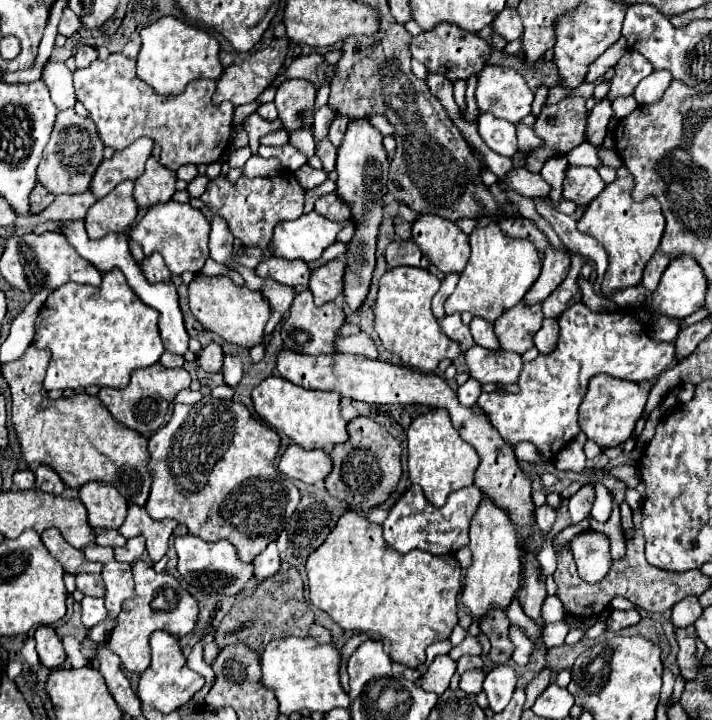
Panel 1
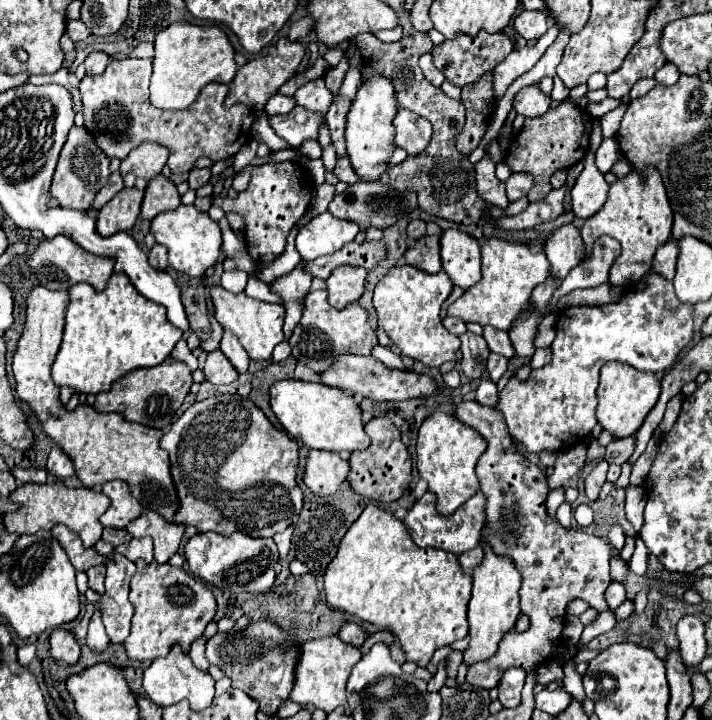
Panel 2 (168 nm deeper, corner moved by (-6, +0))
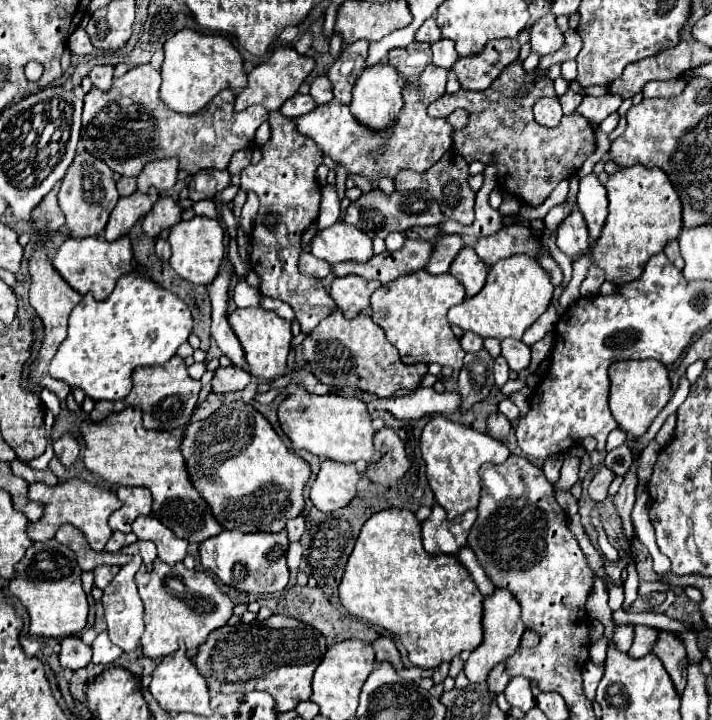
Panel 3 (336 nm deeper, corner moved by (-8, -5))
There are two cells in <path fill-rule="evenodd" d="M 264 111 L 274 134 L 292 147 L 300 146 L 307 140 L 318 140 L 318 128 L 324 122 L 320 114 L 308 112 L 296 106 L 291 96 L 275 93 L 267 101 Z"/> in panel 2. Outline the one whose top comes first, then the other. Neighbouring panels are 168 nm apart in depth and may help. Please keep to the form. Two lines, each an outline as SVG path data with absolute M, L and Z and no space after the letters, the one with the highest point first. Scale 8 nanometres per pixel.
M275 93L275 95L267 101L264 111L268 117L277 116L293 111L295 105L295 100L291 96Z
M295 105L293 111L287 114L268 117L268 122L274 134L290 146L297 147L307 140L318 140L318 128L324 119L320 114Z

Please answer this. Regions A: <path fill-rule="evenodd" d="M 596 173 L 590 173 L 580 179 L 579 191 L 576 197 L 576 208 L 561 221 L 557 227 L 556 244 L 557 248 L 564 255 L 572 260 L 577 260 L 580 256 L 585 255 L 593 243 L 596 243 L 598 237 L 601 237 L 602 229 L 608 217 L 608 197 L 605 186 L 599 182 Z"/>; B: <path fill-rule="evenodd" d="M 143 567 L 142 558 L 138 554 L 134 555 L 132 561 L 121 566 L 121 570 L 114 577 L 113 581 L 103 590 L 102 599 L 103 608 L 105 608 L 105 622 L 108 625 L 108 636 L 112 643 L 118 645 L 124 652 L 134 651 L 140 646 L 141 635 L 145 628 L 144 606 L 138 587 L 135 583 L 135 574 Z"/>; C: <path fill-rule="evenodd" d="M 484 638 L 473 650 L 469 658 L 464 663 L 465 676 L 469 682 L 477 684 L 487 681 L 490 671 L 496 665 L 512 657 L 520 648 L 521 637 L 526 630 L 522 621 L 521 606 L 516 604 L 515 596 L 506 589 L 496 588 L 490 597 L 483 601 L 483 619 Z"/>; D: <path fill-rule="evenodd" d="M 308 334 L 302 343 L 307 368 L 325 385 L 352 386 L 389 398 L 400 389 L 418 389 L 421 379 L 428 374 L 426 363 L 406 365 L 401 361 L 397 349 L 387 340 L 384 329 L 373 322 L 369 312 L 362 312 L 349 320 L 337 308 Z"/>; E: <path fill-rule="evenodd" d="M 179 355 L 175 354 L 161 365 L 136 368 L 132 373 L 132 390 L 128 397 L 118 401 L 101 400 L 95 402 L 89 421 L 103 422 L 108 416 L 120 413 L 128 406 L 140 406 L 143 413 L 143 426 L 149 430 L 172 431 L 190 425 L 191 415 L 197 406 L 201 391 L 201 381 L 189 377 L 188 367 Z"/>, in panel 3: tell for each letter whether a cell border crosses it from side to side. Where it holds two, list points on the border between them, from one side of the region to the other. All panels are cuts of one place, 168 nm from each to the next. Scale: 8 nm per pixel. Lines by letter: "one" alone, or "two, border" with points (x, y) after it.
A: two, border (576, 208), (582, 214), (589, 240), (592, 243)
B: one
C: one
D: one
E: one

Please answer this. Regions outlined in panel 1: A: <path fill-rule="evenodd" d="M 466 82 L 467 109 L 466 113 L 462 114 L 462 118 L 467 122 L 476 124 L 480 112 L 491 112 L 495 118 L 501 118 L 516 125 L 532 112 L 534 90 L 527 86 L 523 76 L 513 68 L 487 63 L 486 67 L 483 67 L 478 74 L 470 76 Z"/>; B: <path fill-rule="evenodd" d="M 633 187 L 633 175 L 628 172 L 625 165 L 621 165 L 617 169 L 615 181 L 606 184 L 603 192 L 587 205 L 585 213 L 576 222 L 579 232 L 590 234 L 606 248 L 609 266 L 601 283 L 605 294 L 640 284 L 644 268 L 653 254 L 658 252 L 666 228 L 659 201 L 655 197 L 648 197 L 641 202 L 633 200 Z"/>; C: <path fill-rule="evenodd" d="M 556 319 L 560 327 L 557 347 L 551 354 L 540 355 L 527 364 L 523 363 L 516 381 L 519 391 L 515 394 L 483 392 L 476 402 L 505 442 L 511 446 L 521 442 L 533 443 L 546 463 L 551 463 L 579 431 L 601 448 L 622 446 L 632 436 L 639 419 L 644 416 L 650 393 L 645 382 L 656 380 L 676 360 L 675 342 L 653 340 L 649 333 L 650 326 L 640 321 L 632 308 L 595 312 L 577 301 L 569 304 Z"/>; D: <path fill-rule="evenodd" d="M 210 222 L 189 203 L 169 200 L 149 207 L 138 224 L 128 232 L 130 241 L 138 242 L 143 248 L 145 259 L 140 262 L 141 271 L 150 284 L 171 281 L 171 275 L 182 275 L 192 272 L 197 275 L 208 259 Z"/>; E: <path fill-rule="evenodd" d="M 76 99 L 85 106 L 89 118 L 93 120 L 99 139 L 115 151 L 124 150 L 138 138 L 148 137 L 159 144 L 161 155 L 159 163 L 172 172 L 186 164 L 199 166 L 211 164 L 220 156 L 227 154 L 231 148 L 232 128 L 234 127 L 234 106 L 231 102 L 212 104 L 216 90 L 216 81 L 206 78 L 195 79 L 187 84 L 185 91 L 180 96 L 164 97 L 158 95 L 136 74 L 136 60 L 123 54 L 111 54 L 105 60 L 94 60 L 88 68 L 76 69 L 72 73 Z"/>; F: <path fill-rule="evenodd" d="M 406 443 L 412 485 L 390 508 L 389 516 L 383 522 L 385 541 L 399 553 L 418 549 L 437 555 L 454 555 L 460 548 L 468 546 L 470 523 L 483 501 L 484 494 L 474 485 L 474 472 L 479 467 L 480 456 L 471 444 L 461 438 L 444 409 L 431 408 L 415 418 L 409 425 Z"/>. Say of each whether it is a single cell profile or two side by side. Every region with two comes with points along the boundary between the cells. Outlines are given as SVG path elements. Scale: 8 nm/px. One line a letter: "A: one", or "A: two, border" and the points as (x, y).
A: two, border (477, 74), (475, 100), (480, 111)
B: one
C: two, border (644, 384), (597, 373), (588, 382), (577, 409), (577, 423), (581, 430)
D: two, border (146, 257), (155, 251), (172, 273)
E: one
F: two, border (412, 484), (416, 484), (426, 499), (435, 506), (443, 505), (456, 489), (473, 485)

